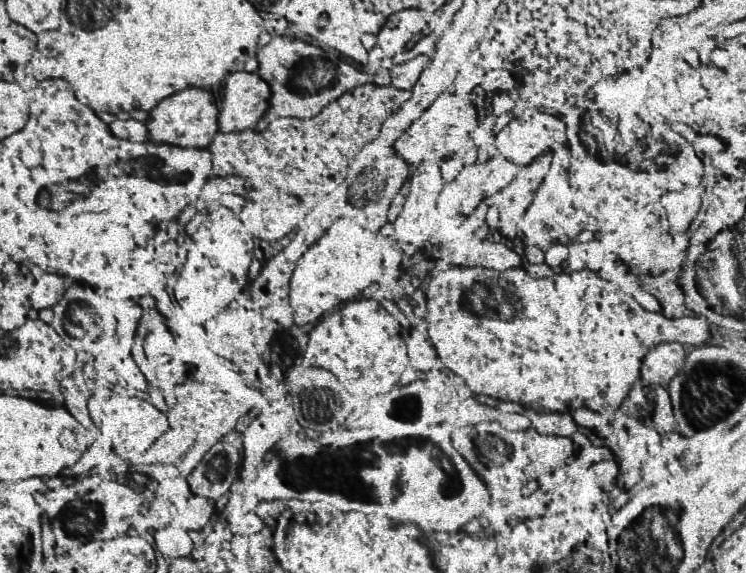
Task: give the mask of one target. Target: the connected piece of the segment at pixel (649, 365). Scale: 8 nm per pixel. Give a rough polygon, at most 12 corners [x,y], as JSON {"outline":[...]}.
{"outline":[[661,342],[643,358],[645,382],[669,382],[683,366],[679,342]]}

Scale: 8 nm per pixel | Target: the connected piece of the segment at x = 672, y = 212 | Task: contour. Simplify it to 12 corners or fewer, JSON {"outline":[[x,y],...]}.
{"outline":[[701,190],[665,194],[669,228],[685,232],[699,212]]}

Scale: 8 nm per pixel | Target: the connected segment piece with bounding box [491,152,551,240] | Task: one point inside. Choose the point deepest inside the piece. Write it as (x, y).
(512, 201)

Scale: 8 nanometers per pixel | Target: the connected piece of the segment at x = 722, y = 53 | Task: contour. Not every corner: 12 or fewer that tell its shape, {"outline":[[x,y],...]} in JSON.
{"outline":[[715,48],[711,64],[717,68],[729,66],[729,54],[723,48]]}

